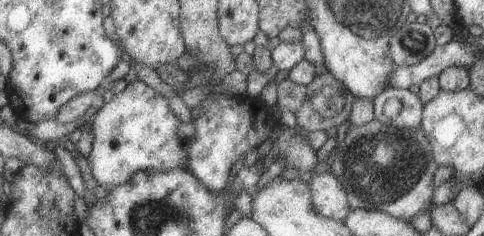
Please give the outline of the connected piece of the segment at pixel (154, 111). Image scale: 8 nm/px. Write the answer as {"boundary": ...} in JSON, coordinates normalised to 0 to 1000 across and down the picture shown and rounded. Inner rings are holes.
{"boundary":[[[283,335],[279,347],[269,347],[256,381],[202,470],[188,555],[194,568],[190,636],[180,669],[209,797],[223,814],[233,809],[238,792],[267,775],[287,729],[388,716],[390,606],[382,585],[370,581],[366,555],[374,513],[343,436],[345,419],[333,394]]]}

